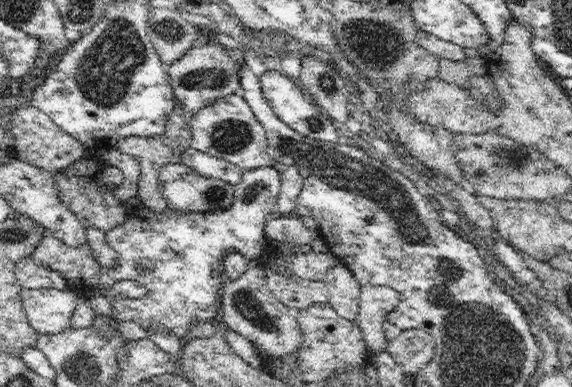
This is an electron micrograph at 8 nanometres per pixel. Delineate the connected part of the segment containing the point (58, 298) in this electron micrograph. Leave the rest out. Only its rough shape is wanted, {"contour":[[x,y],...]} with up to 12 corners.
{"contour":[[20,286],[37,334],[69,329],[81,295]]}

